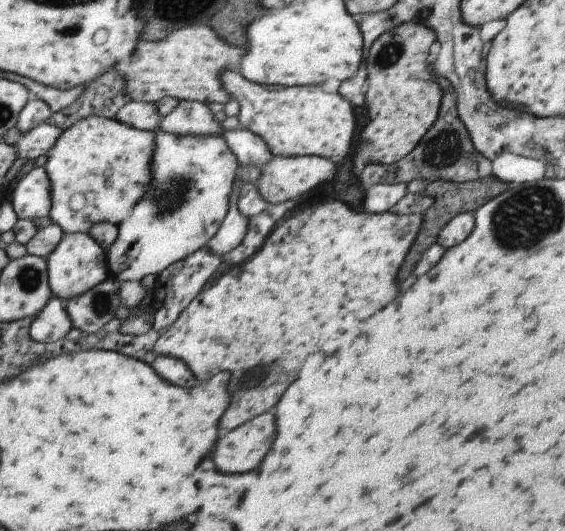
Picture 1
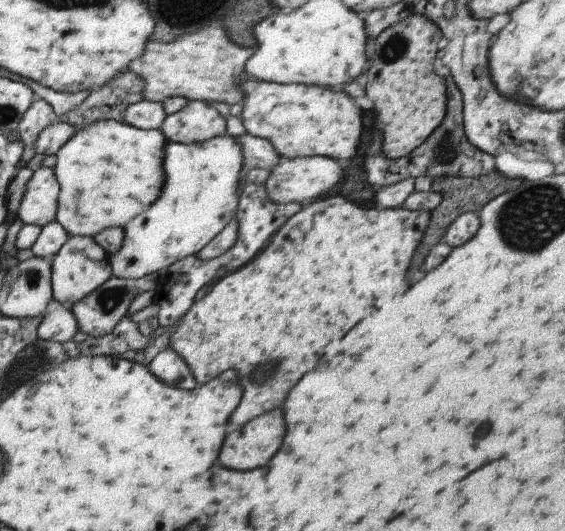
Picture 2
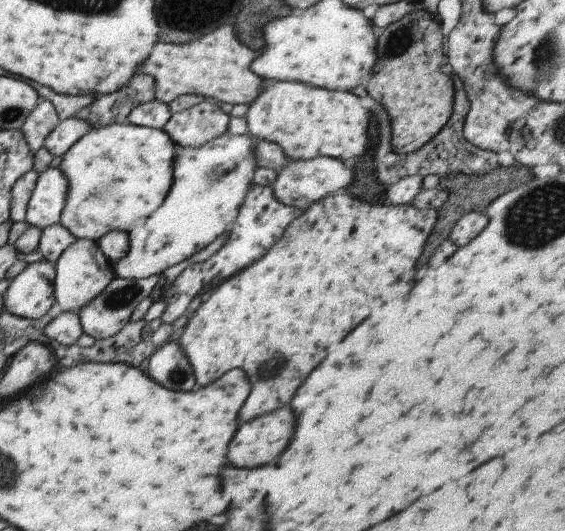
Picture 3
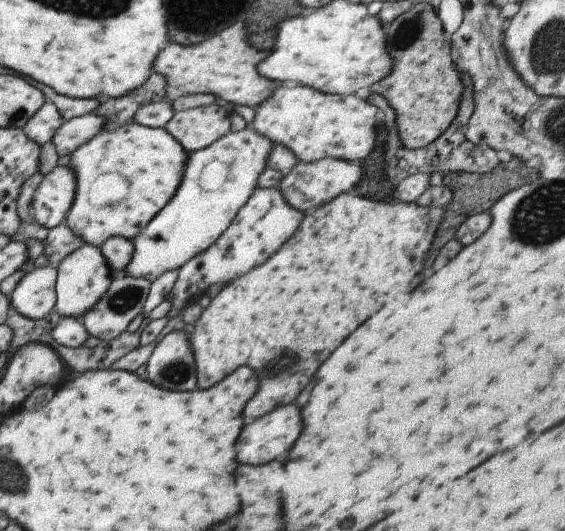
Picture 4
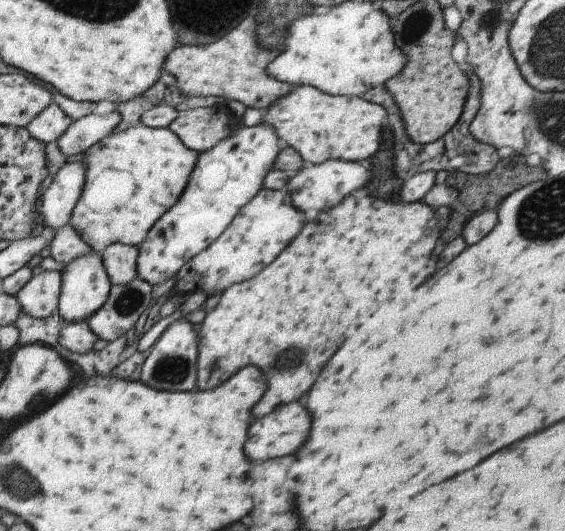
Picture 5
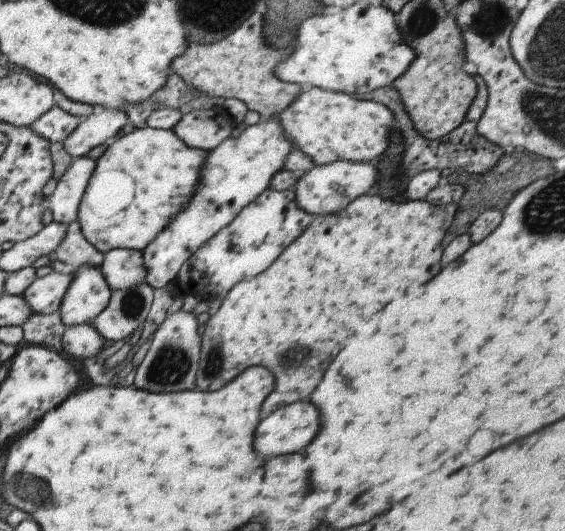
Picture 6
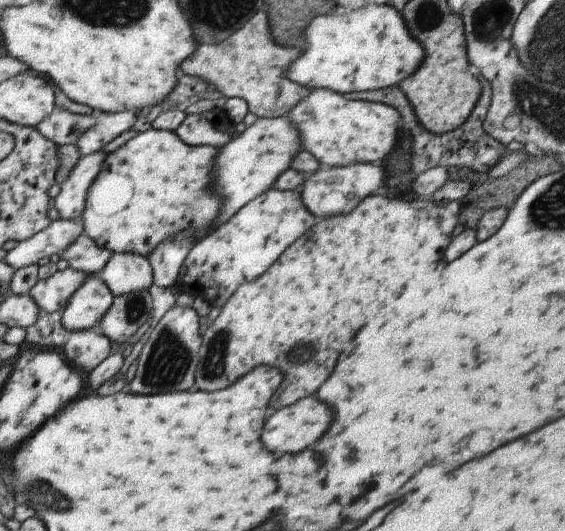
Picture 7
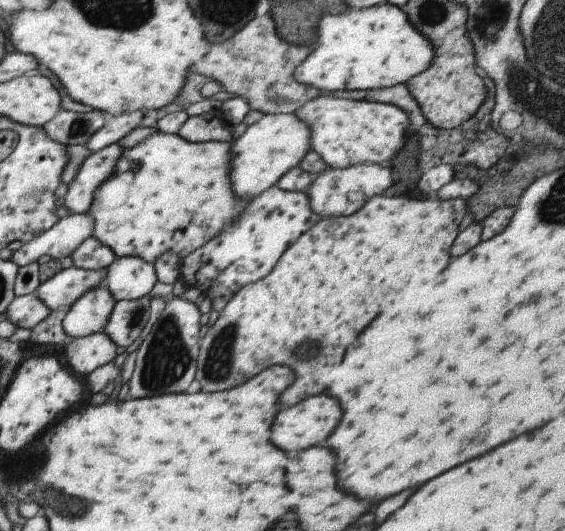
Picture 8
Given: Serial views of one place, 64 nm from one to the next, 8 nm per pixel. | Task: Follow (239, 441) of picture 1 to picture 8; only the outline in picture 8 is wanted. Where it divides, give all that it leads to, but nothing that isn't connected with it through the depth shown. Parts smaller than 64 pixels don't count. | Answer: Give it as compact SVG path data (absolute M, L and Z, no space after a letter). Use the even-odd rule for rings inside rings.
M319 394L319 396L309 396L307 400L291 406L291 408L281 408L273 426L271 426L271 442L281 448L283 452L289 450L301 450L301 448L309 448L319 444L325 436L329 436L333 432L333 428L337 426L341 418L341 408L339 402L329 396L329 394Z

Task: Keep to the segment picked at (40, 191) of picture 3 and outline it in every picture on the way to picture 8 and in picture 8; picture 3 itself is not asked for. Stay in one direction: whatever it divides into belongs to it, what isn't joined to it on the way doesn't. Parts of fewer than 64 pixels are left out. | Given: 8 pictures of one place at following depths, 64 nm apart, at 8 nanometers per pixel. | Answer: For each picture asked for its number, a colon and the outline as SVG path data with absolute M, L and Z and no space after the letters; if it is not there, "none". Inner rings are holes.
4: M57 166L43 176L31 198L31 212L35 224L55 228L65 224L65 214L75 196L75 174L67 166Z
5: M69 162L57 170L53 180L49 178L39 194L37 214L41 214L45 228L57 230L69 226L69 216L83 188L85 164Z
6: M73 158L67 172L57 184L51 184L45 198L45 210L51 210L53 222L73 224L77 220L79 204L85 194L85 188L95 172L97 160L91 158Z
7: M95 152L89 156L83 156L75 168L71 170L69 178L55 188L51 206L57 208L61 220L79 220L85 212L85 200L91 184L103 170L103 164L107 160L107 152Z
8: M111 144L87 156L59 204L63 204L71 214L85 214L95 200L95 190L115 174L115 166L123 152L125 148Z

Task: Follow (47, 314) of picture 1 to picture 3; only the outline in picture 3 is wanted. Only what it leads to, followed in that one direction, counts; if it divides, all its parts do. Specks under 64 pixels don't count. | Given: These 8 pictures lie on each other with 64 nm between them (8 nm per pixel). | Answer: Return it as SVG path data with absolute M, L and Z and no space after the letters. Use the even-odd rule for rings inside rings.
M53 310L53 318L43 328L43 336L61 344L61 346L75 346L75 342L81 334L83 332L81 332L79 318L77 318L75 312Z

